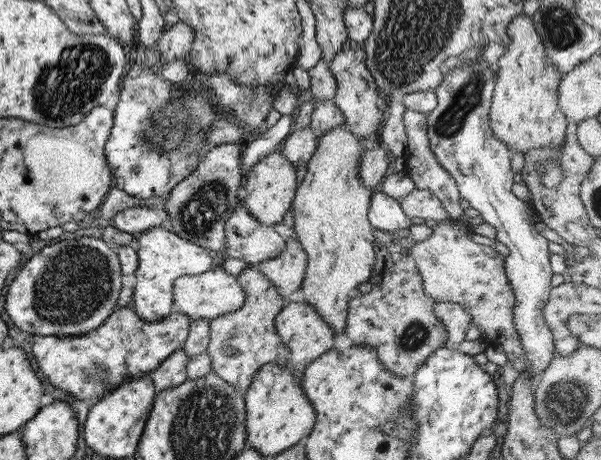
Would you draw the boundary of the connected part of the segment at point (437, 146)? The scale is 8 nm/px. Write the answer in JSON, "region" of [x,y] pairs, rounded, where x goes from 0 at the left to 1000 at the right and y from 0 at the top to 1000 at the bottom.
{"region":[[[799,107],[779,109],[774,117],[774,133],[739,159],[734,180],[724,191],[727,228],[709,248],[712,311],[732,363],[755,391],[764,428],[777,435],[779,446],[802,470],[802,485],[825,498],[825,522],[845,539],[839,591],[857,648],[850,678],[855,713],[872,778],[879,783],[870,809],[894,820],[920,776],[922,741],[903,689],[903,665],[917,630],[913,526],[889,500],[879,478],[879,439],[867,437],[850,417],[849,328],[825,304],[814,276],[812,246],[825,165],[804,130]]]}

